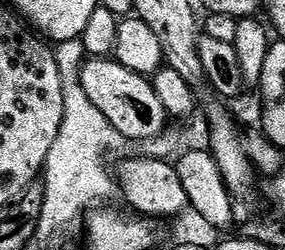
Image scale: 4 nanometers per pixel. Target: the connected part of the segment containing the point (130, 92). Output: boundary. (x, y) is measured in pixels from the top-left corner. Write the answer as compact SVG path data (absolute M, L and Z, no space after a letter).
M86 58L81 65L81 84L83 85L83 93L87 93L91 105L95 105L95 109L99 109L99 113L103 113L103 117L107 117L107 121L115 128L122 140L145 139L144 141L152 141L154 137L166 130L167 116L163 104L159 101L159 96L155 93L152 82L146 76L127 69L117 62L116 58Z

